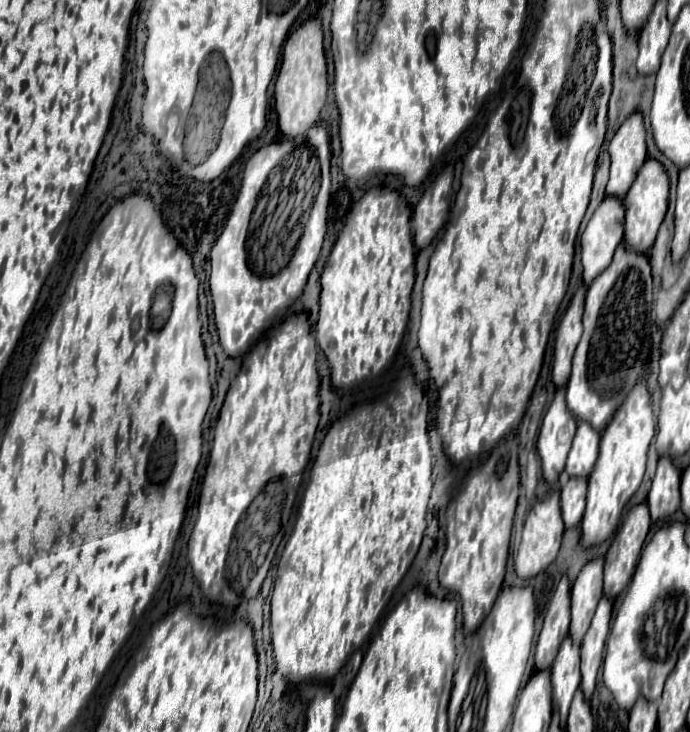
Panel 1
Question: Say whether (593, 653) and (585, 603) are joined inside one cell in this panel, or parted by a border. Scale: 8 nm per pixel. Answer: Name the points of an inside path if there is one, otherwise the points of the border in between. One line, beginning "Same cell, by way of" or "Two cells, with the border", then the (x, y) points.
Two cells, with the border (579, 647), (581, 647), (584, 636), (592, 623), (593, 615), (596, 613), (596, 608), (603, 597)

